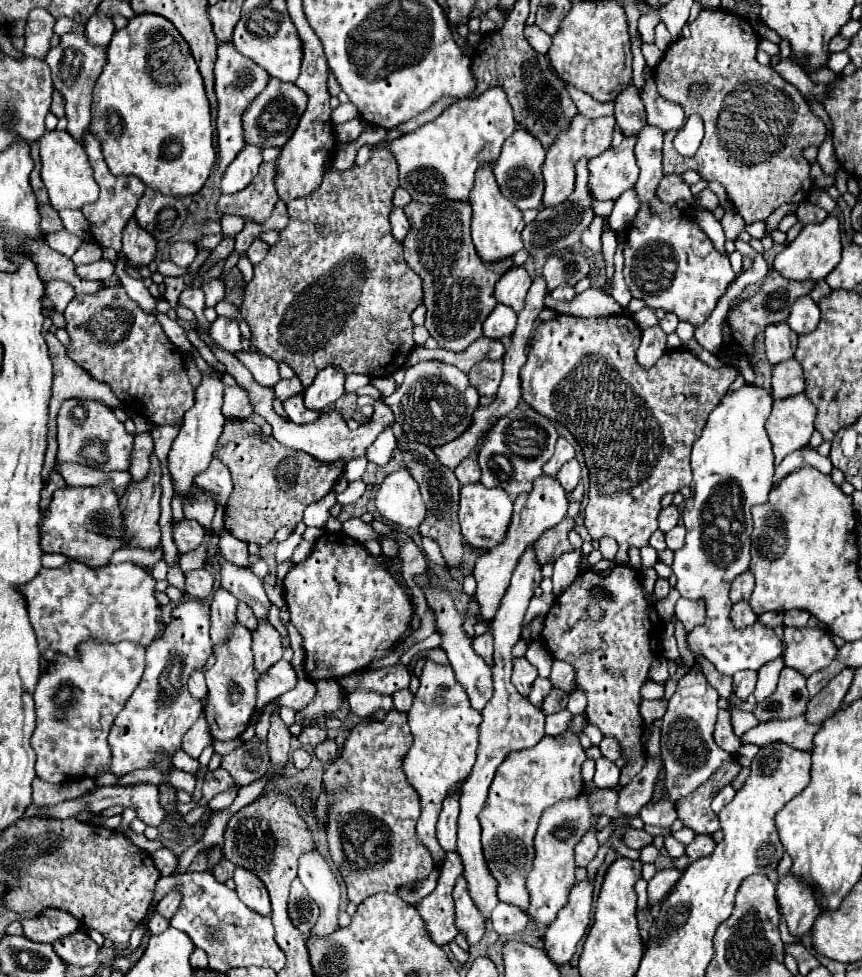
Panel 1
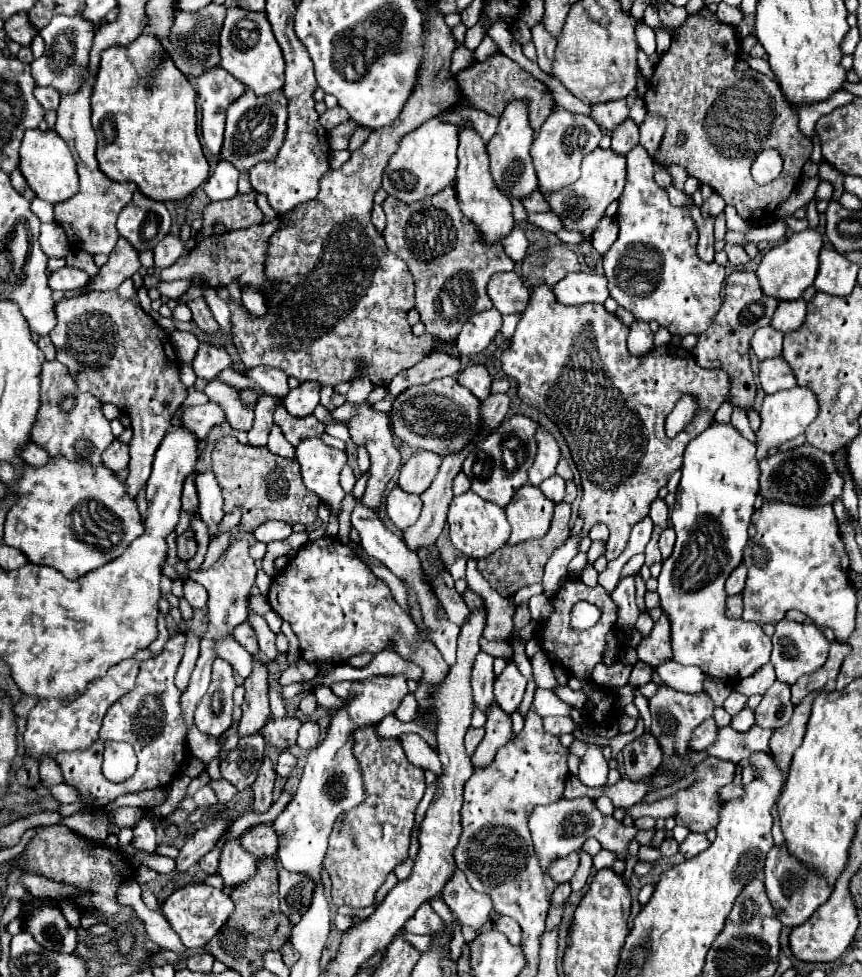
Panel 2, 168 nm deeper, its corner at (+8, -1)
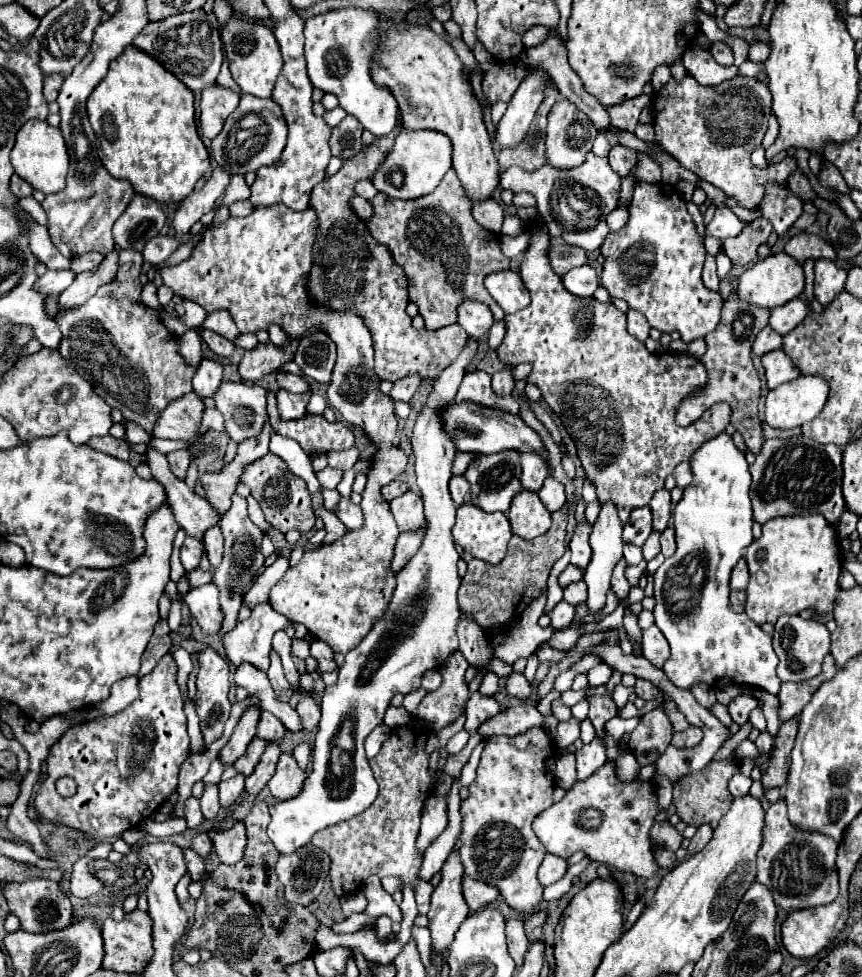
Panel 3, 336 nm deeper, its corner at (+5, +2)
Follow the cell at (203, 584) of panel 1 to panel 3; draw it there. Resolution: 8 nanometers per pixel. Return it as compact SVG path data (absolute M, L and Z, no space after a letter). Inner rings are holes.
M210 582L202 588L190 588L184 602L206 634L214 634L214 632L220 630L222 614L220 614L216 584Z

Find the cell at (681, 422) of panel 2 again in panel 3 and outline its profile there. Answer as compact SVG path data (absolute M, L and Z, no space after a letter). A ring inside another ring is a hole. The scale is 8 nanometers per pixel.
M738 278L730 280L732 284L732 292L728 296L728 300L724 302L722 308L722 318L716 326L714 332L710 332L704 340L706 340L706 354L700 358L700 362L706 366L708 370L708 384L704 384L702 388L694 390L686 400L682 400L674 422L678 426L688 426L694 420L698 420L712 404L716 402L726 402L732 408L732 426L736 430L740 430L746 446L758 454L762 448L762 428L760 428L760 418L758 418L758 400L760 400L760 378L758 372L752 364L752 342L754 336L768 326L768 318L770 312L766 312L766 308L758 308L754 304L746 304L746 300L738 300Z

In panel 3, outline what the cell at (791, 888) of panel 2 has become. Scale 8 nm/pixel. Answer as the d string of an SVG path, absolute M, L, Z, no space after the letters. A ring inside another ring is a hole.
M778 800L766 812L764 842L758 852L758 874L756 880L766 884L774 894L776 906L790 912L828 904L838 896L838 874L836 874L836 850L838 844L816 832L802 832L790 824L786 816L786 802Z

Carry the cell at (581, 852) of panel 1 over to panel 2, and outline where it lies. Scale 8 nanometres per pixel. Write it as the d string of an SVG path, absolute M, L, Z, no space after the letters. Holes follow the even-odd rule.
M571 853L571 855L567 855L567 857L555 859L555 861L547 867L547 875L549 875L557 885L561 885L561 883L567 883L567 881L573 877L573 873L575 873L577 867L579 867L579 853Z

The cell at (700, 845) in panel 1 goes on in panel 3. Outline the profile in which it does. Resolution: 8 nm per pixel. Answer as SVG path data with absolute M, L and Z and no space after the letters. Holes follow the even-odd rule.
M700 826L698 830L696 830L696 834L694 834L694 838L690 840L690 844L688 844L688 854L692 856L692 854L696 854L696 852L700 852L708 842L710 842L710 838L712 838L712 826Z

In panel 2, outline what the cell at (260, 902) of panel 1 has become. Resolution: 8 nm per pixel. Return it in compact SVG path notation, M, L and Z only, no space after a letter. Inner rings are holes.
M227 839L221 847L219 873L225 881L225 889L231 889L255 873L255 857L245 851L239 839Z

